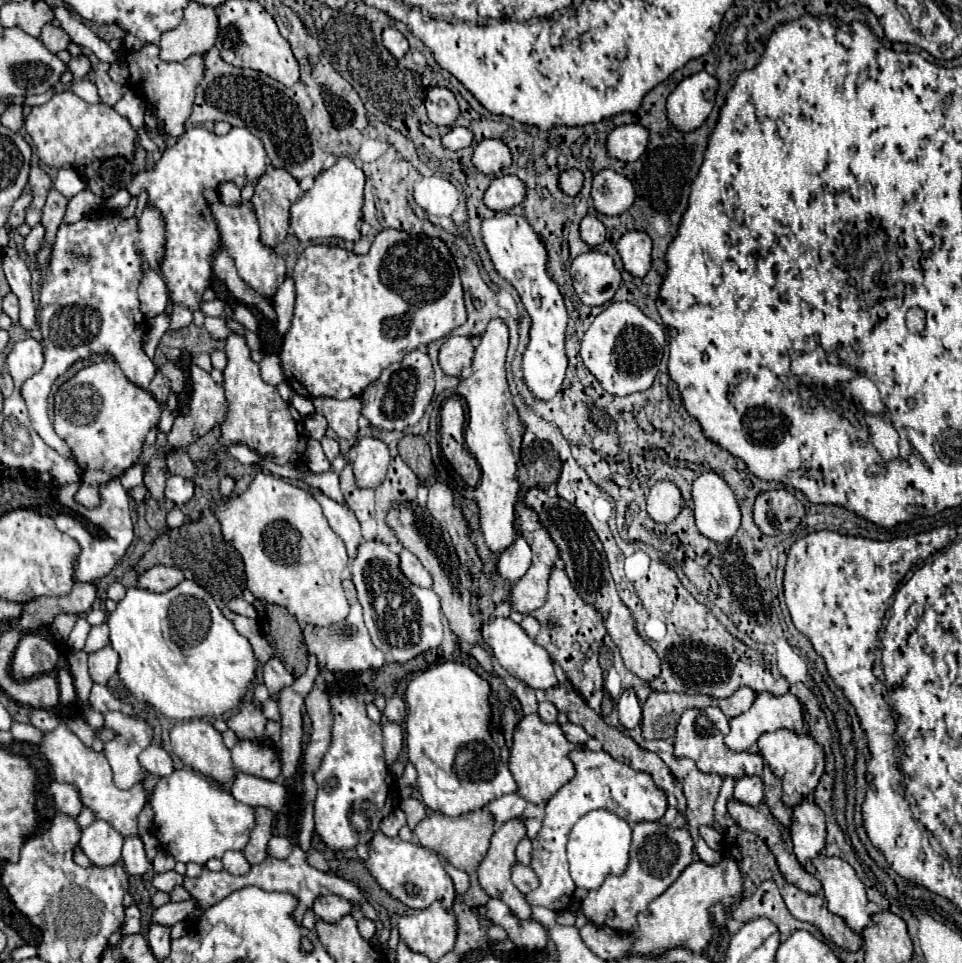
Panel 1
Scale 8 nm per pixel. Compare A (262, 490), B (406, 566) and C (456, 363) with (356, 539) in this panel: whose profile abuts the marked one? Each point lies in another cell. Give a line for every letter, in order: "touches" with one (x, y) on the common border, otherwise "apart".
A: touches (329, 523)
B: apart
C: apart

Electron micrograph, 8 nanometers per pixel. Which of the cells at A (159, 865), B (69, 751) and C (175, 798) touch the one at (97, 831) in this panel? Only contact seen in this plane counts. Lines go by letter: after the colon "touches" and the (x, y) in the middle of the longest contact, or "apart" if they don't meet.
A: apart
B: touches (111, 826)
C: apart

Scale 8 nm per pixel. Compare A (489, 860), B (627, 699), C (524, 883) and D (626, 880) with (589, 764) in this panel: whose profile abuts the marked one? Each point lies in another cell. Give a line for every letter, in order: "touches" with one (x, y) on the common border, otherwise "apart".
A: touches (527, 900)
B: apart
C: touches (537, 880)
D: touches (645, 821)

